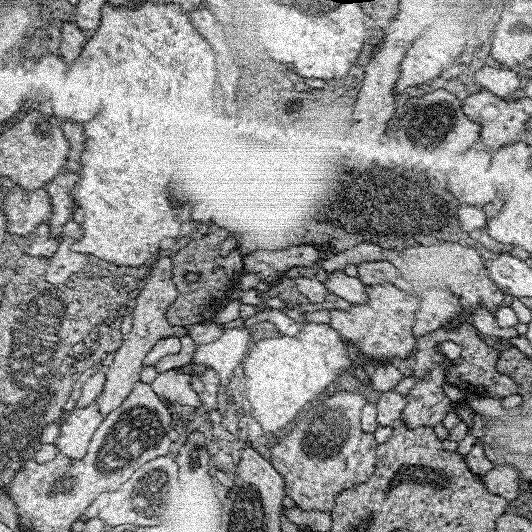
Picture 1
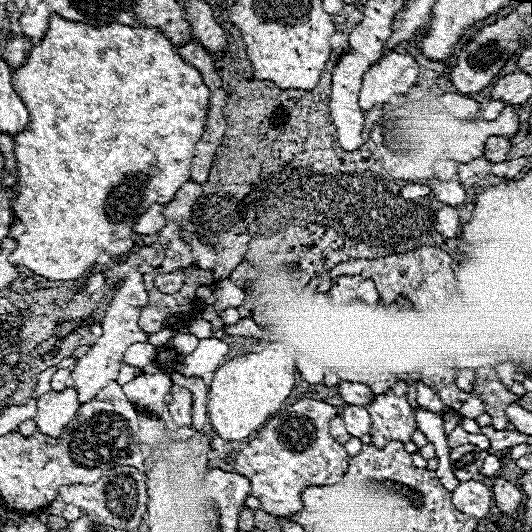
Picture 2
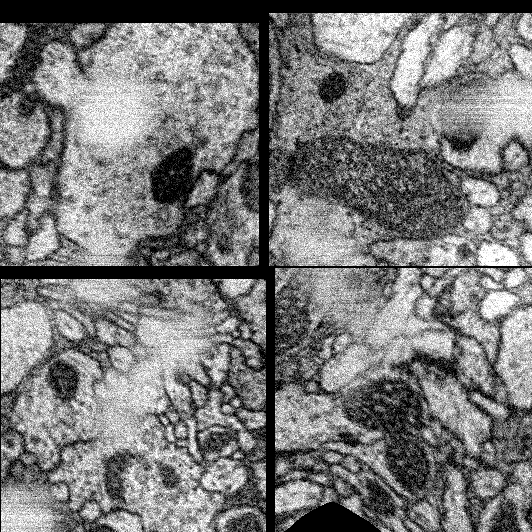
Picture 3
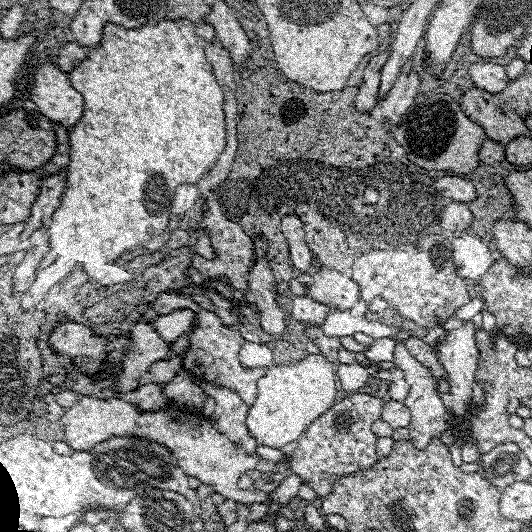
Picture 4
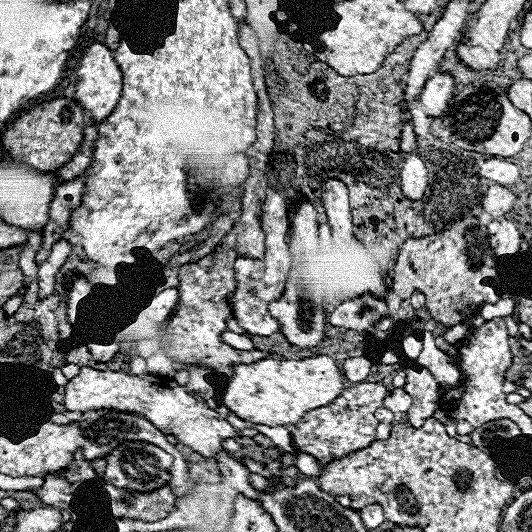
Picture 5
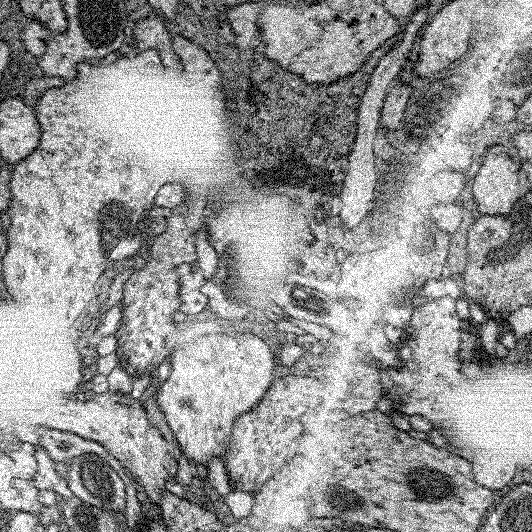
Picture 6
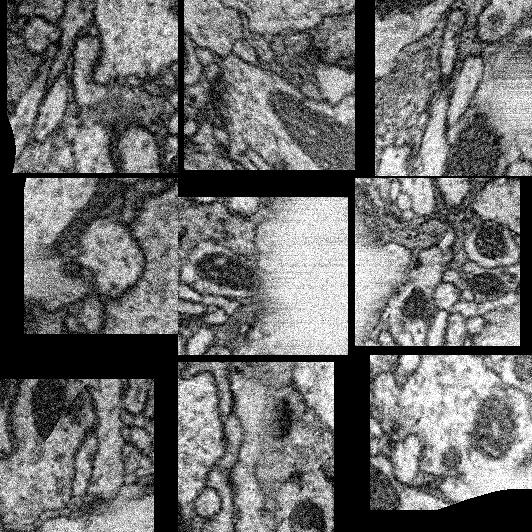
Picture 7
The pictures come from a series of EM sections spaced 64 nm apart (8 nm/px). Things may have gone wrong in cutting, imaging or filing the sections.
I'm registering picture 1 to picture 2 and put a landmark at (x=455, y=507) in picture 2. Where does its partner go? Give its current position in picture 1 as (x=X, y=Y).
(x=481, y=492)

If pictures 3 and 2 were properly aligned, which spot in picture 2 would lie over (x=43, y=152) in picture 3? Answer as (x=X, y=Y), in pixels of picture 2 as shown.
(x=0, y=185)

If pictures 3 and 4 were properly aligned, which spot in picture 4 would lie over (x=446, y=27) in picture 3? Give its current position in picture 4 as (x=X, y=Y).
(x=401, y=54)

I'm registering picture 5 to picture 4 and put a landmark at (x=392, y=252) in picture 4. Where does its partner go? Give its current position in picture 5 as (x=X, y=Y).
(x=432, y=236)

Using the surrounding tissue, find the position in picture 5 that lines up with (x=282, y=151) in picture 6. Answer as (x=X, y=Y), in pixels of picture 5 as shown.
(x=329, y=134)

